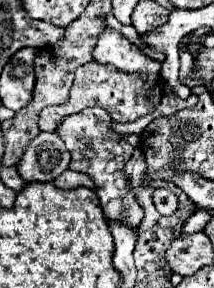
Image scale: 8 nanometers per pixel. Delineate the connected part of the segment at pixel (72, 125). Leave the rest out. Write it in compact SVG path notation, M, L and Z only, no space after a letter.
M85 108L79 114L71 114L65 116L59 124L57 124L57 134L65 140L67 150L71 152L71 170L79 170L89 174L95 180L95 192L101 200L101 208L105 212L107 218L121 218L121 222L127 222L129 226L137 226L143 218L143 210L141 206L135 202L133 194L129 192L129 182L123 174L123 168L127 164L127 160L133 154L133 146L125 140L123 134L117 134L115 130L111 130L111 116L99 108Z

